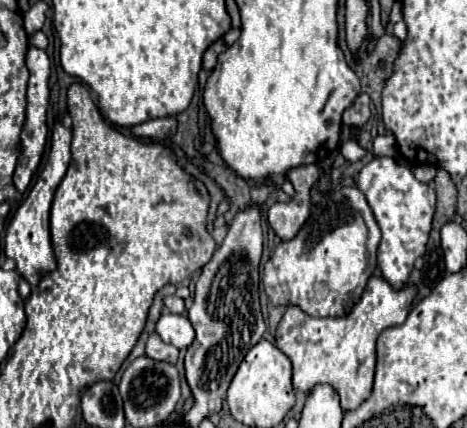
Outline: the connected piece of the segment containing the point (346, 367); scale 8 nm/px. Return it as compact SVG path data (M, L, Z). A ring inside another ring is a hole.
M371 276L359 302L345 316L313 318L299 306L287 306L275 332L275 346L293 364L293 386L309 392L309 388L315 384L327 382L339 392L343 410L357 408L357 404L369 398L373 388L377 336L381 330L405 322L413 308L415 294L417 288L413 284L405 284L403 288L395 290L385 278Z

